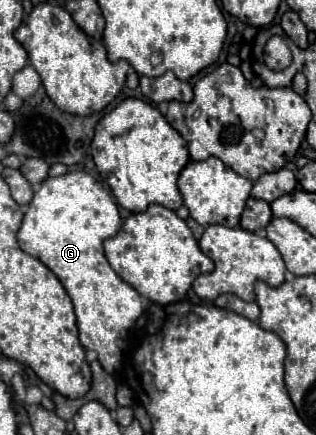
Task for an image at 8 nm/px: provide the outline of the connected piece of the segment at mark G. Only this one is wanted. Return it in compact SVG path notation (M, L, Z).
M77 170L47 178L41 184L17 234L21 250L41 260L67 290L77 316L79 342L99 354L99 362L109 374L121 370L127 332L143 314L139 292L115 274L103 252L103 240L115 236L119 228L121 216L107 187L87 172Z

